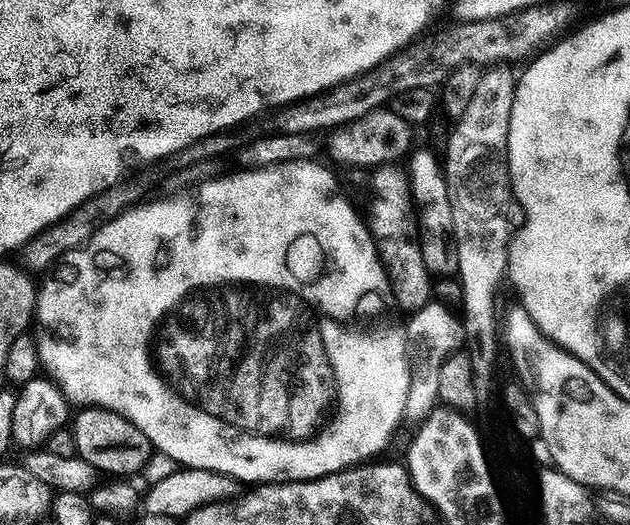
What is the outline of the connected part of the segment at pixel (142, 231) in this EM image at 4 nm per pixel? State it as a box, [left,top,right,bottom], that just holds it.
[34,160,411,483]

